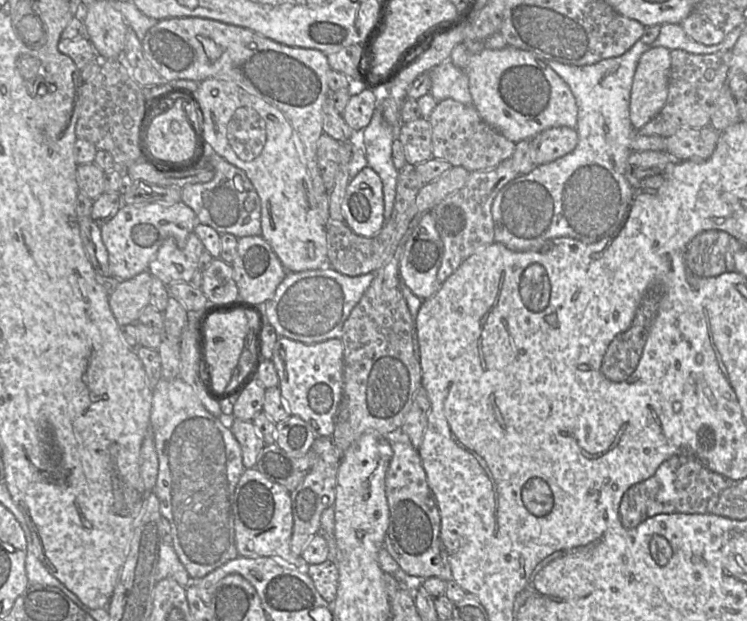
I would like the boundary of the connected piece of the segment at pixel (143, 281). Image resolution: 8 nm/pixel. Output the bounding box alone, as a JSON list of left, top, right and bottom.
[109,270,153,326]

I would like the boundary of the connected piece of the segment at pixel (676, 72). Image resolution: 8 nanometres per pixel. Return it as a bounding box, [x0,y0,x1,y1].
[640,50,731,136]

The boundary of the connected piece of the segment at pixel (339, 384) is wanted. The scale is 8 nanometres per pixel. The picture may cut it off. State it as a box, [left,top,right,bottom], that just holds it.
[271,337,344,436]

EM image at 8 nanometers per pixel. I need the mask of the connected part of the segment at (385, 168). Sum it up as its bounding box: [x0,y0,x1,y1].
[363,106,398,220]

